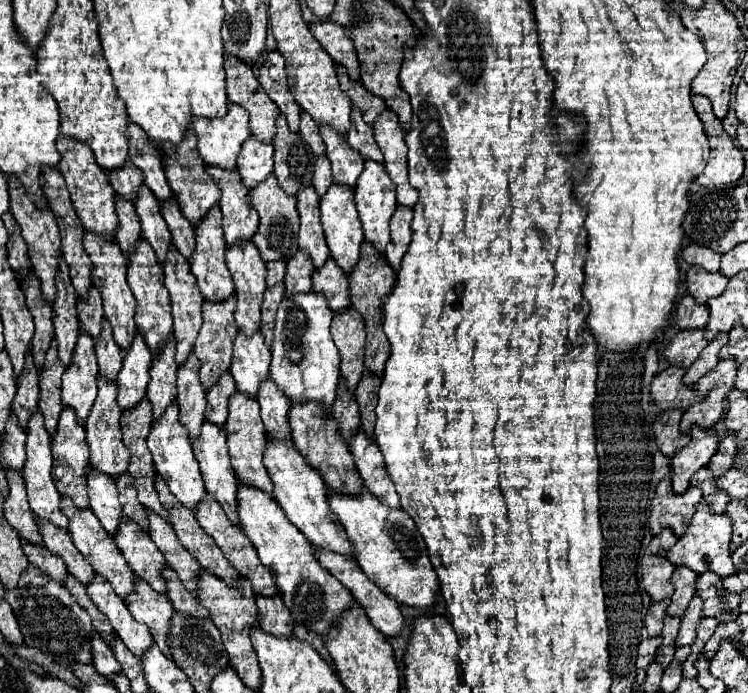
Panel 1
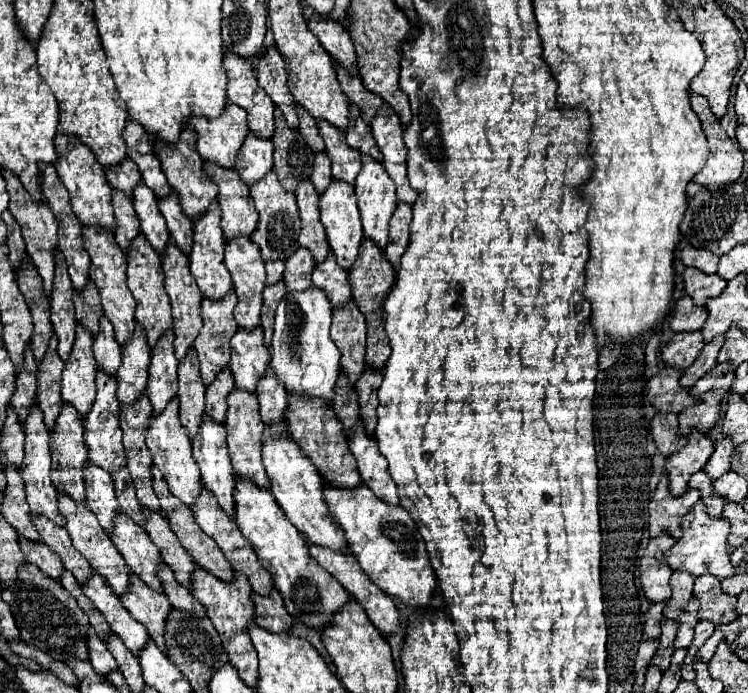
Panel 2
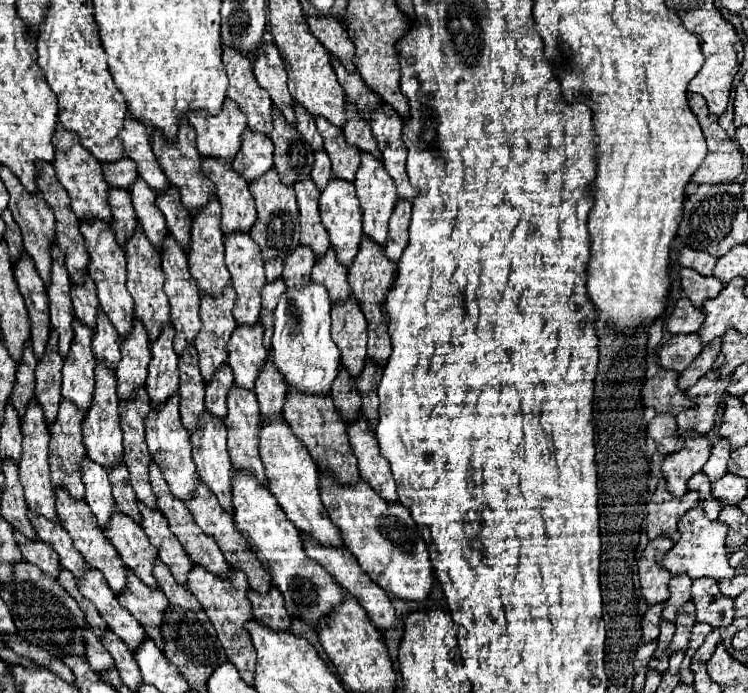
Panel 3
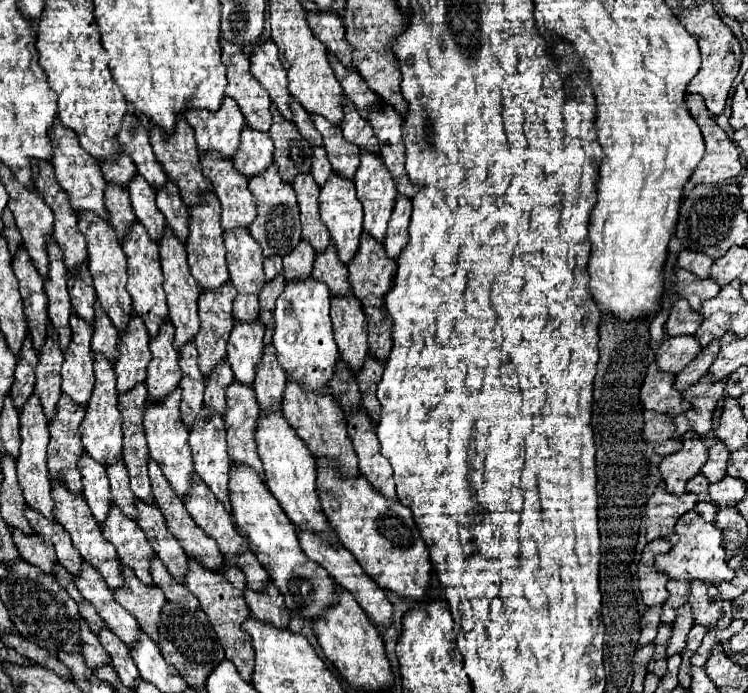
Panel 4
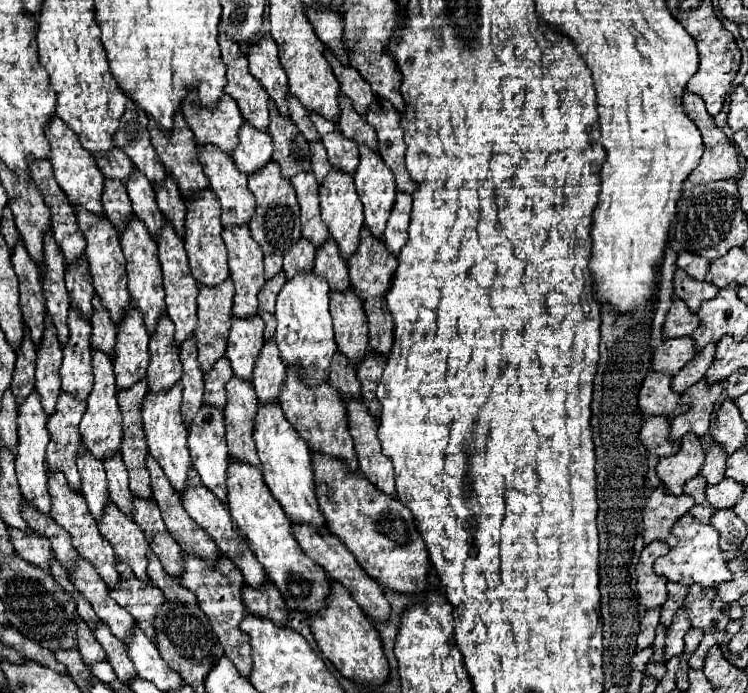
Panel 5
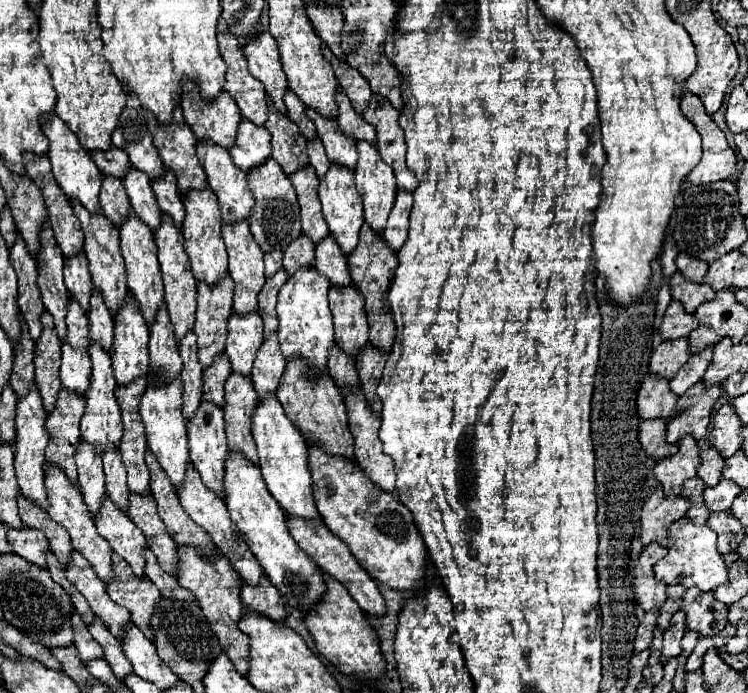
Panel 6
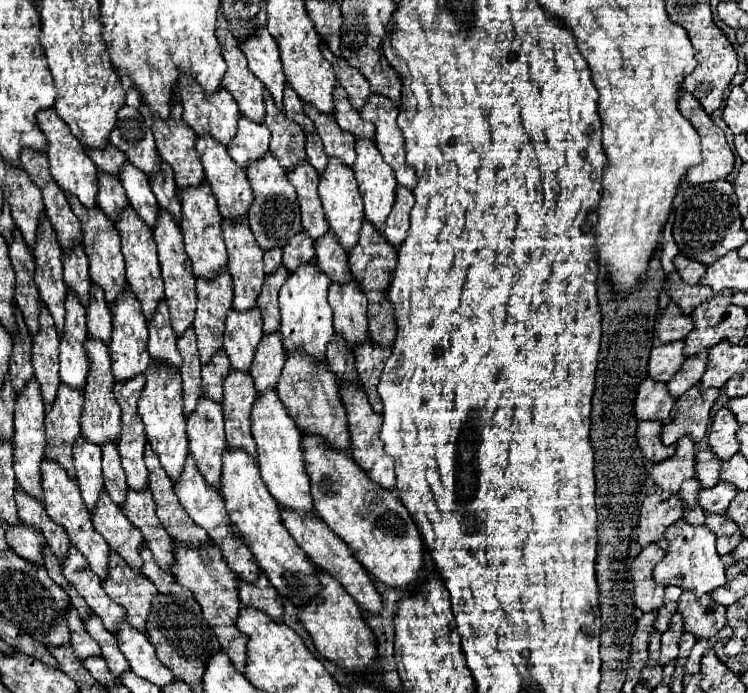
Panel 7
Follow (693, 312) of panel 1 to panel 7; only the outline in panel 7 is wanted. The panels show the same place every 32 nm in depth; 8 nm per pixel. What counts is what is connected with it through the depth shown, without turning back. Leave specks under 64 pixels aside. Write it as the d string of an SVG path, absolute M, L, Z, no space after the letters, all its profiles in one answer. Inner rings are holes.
M670 302L668 308L664 310L660 322L656 324L656 336L664 344L674 342L674 340L684 340L694 326L696 326L694 320L690 316L686 316L674 302Z

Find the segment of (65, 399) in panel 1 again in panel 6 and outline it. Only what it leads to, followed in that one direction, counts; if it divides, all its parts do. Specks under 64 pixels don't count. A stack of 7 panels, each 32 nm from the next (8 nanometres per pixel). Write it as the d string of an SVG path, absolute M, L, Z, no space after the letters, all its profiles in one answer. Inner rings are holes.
M70 300L68 314L66 314L68 336L62 344L62 366L60 366L60 380L62 386L78 396L86 396L90 388L92 376L92 362L88 354L88 318L78 302Z

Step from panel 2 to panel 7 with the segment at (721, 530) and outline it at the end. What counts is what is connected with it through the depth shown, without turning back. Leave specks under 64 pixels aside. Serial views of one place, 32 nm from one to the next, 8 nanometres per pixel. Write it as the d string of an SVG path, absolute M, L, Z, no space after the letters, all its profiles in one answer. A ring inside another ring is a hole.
M684 518L666 528L666 538L670 548L666 556L654 566L654 580L662 586L680 586L684 590L696 590L696 594L714 592L718 586L726 584L726 568L716 552L716 534L706 526L692 526Z

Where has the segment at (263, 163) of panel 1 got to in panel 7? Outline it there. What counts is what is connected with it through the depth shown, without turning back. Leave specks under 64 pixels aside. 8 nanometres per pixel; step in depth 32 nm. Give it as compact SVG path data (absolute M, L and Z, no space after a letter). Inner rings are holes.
M242 116L238 122L238 132L228 152L240 168L248 168L248 164L258 162L270 152L268 144L270 144L270 130L266 128L266 124L256 124Z

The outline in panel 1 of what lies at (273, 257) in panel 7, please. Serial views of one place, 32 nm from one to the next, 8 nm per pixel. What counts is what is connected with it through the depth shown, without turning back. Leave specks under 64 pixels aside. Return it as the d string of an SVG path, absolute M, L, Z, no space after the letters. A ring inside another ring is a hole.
M270 262L270 264L266 264L266 268L268 268L268 276L266 276L268 288L272 288L274 284L278 284L278 282L284 280L286 262Z

